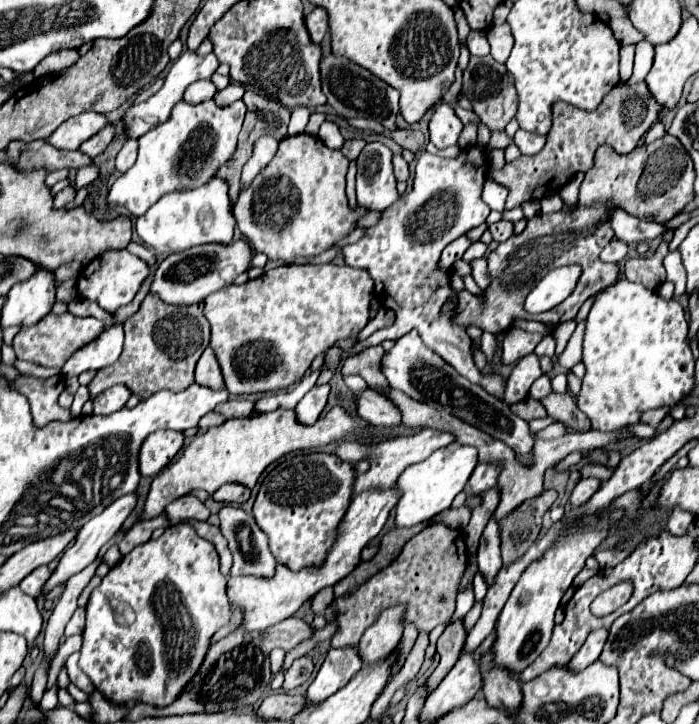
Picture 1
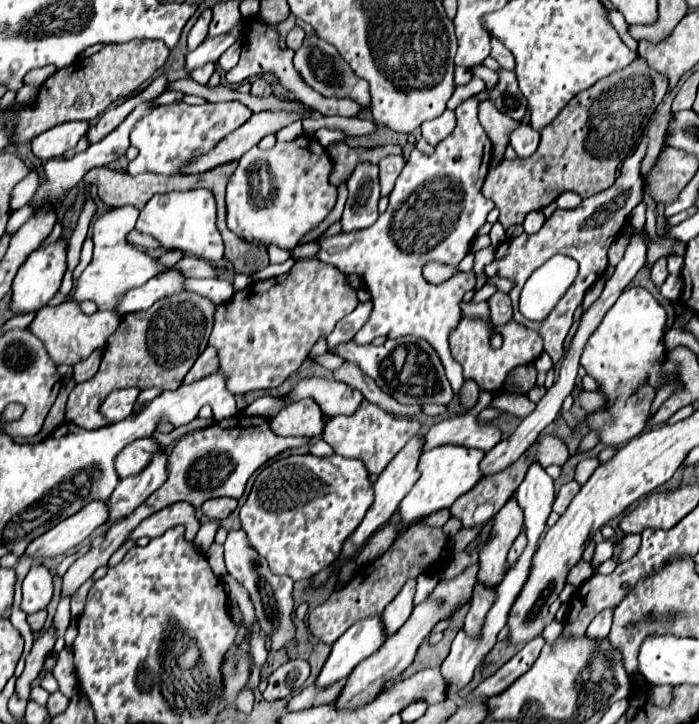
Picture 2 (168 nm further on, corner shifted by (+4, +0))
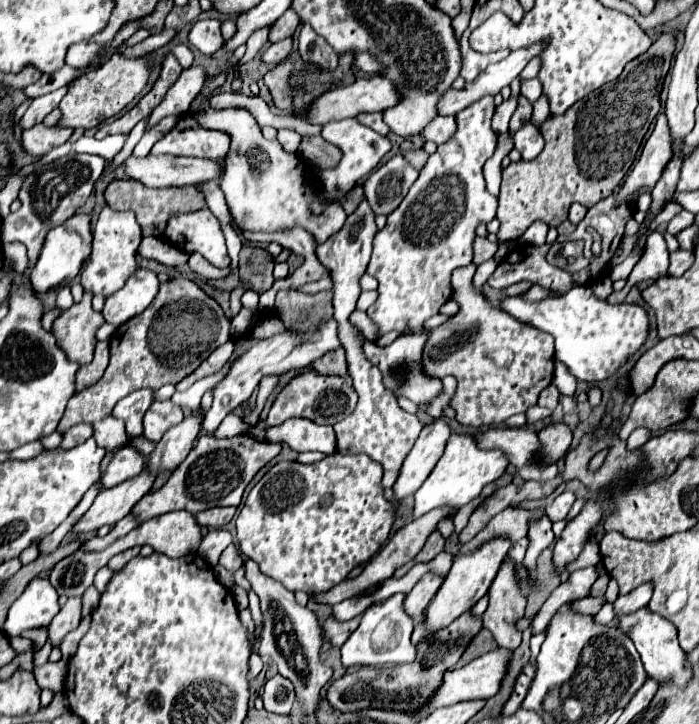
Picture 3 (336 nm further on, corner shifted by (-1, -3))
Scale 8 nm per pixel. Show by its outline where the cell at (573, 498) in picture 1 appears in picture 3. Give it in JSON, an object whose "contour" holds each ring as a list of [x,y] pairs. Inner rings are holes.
{"contour":[[[562,491],[560,495],[556,495],[556,499],[546,507],[546,515],[550,521],[562,521],[566,519],[572,503],[574,503],[574,493],[572,491]]]}

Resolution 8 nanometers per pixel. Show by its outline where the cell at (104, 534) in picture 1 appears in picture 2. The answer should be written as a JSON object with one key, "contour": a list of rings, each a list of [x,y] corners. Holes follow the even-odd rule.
{"contour":[[[165,452],[155,456],[151,464],[137,476],[123,478],[109,496],[109,522],[123,520],[139,504],[143,504],[163,482],[167,480],[167,456]]]}

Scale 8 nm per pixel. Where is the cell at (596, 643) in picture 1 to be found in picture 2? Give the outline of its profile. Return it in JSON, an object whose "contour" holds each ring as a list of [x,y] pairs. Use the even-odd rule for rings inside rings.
{"contour":[[[611,608],[599,612],[599,616],[595,616],[593,622],[589,624],[585,636],[589,636],[589,640],[603,640],[603,638],[607,638],[609,636],[609,628],[611,628],[611,618],[613,618]]]}

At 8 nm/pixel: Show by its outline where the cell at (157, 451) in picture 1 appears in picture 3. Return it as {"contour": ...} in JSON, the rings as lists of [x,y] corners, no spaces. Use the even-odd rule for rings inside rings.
{"contour":[[[126,445],[126,447],[122,447],[120,451],[114,453],[112,461],[108,463],[108,467],[102,473],[98,483],[100,483],[102,489],[114,487],[114,485],[138,475],[142,471],[142,465],[144,465],[144,457],[134,447]]]}

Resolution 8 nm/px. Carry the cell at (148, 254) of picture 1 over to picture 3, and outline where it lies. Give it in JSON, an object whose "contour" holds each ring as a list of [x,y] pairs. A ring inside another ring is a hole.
{"contour":[[[199,253],[190,254],[188,265],[194,273],[207,279],[222,279],[231,272],[229,268],[219,269],[214,267]]]}

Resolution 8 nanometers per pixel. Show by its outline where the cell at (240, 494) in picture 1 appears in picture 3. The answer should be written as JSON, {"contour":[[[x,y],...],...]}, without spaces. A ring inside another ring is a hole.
{"contour":[[[214,507],[214,509],[206,509],[196,513],[196,523],[200,527],[208,527],[208,529],[220,529],[224,527],[236,513],[236,507]]]}

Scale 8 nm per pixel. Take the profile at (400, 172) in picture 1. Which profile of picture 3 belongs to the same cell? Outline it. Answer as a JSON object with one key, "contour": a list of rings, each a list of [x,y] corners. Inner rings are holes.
{"contour":[[[400,153],[376,169],[364,181],[364,195],[374,215],[390,215],[402,203],[414,179],[418,179],[418,169]]]}

